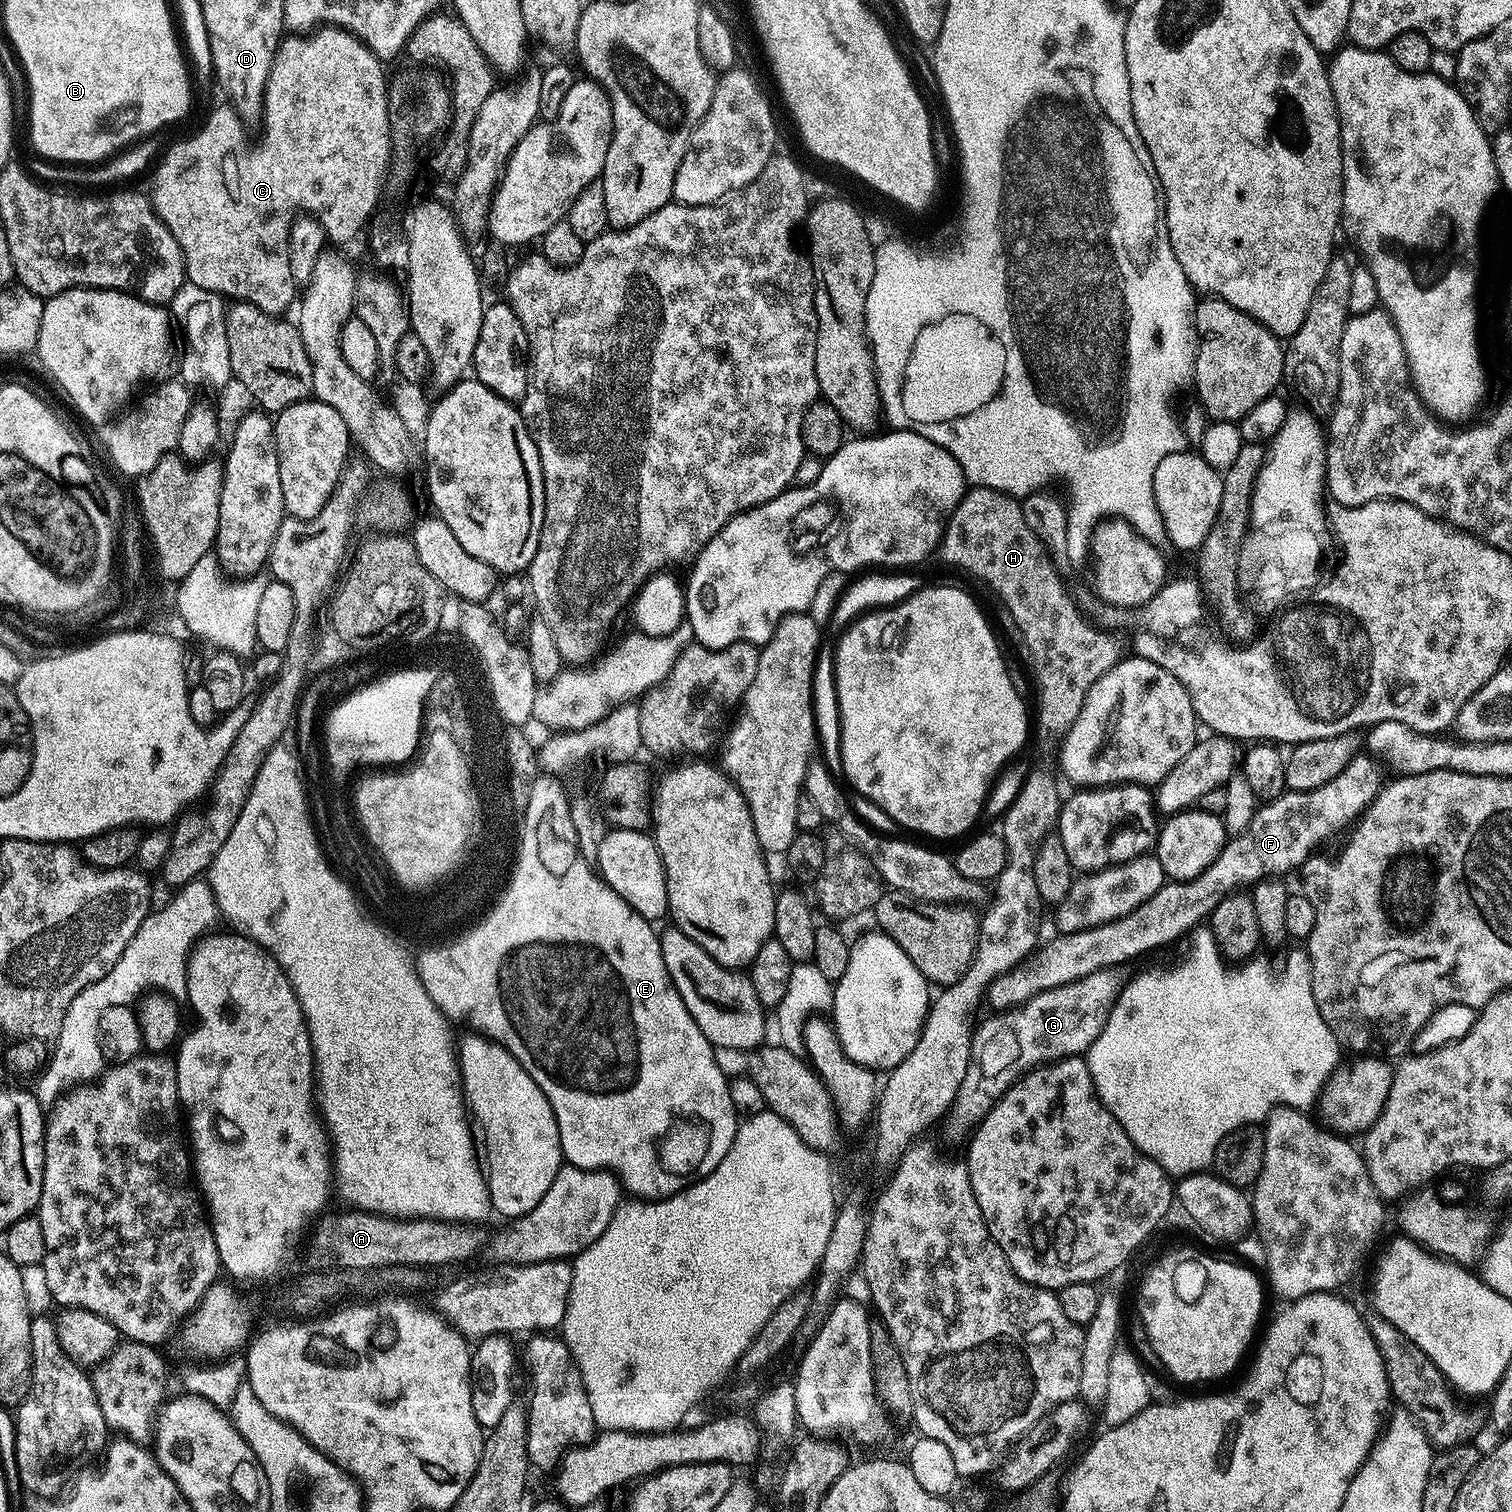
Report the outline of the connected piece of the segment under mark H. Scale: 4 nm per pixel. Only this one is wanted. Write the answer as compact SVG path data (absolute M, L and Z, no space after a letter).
M969 487L958 506L949 516L942 533L942 543L938 548L939 555L944 555L948 564L985 580L1000 595L1002 603L1008 607L1014 623L1024 635L1024 644L1032 655L1032 668L1036 671L1036 684L1040 687L1040 715L1035 715L1034 722L1038 727L1047 727L1048 720L1060 720L1053 729L1059 740L1074 726L1074 718L1086 702L1086 694L1106 670L1110 670L1121 659L1122 652L1116 645L1117 637L1101 631L1097 625L1089 623L1079 611L1069 589L1064 589L1061 573L1052 564L1052 556L1043 541L1035 536L1034 531L1026 526L1021 510L1021 501L1015 496L1008 496L993 488Z

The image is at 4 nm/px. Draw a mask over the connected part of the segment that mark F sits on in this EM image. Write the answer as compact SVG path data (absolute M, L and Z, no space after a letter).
M1359 754L1336 778L1326 782L1324 786L1308 789L1305 792L1285 790L1278 798L1261 803L1256 809L1254 818L1250 818L1250 826L1246 826L1246 830L1242 830L1242 834L1231 837L1218 854L1218 858L1214 858L1214 862L1210 866L1206 866L1206 870L1202 870L1202 874L1198 874L1198 878L1165 882L1158 890L1158 894L1146 898L1146 902L1142 902L1142 906L1130 910L1130 914L1126 914L1114 922L1106 922L1102 926L1093 928L1083 928L1081 932L1056 934L1048 945L1045 943L1043 946L1037 947L1023 964L1016 965L1015 968L1004 972L994 980L986 993L987 1003L992 1003L993 1009L996 1010L1016 1008L1019 1004L1024 1004L1030 998L1034 998L1046 990L1069 984L1078 978L1086 978L1086 974L1094 974L1103 968L1124 966L1127 960L1132 960L1135 956L1144 956L1147 952L1162 947L1163 944L1172 944L1179 936L1186 935L1185 937L1187 937L1193 929L1203 925L1211 917L1218 902L1222 902L1222 898L1233 895L1237 890L1255 886L1261 880L1283 877L1283 872L1288 872L1291 868L1292 871L1299 869L1300 865L1305 864L1309 856L1319 849L1316 847L1323 840L1330 839L1335 832L1342 831L1344 827L1347 829L1349 826L1355 825L1356 821L1364 815L1365 810L1371 806L1376 795L1380 793L1382 787L1380 771L1382 771L1381 765L1371 755Z

